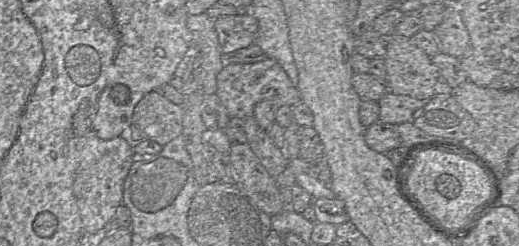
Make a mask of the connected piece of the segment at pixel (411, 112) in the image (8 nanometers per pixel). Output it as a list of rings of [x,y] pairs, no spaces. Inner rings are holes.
[[[386,92],[378,101],[380,108],[378,122],[394,125],[412,122],[426,102],[410,96]]]

